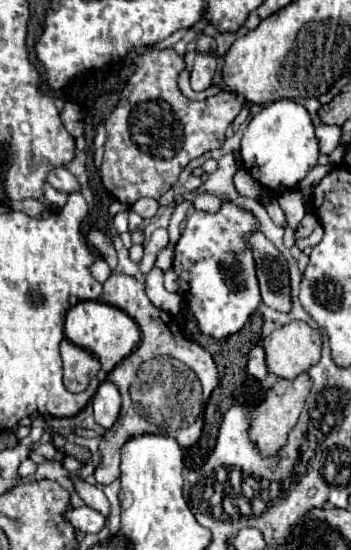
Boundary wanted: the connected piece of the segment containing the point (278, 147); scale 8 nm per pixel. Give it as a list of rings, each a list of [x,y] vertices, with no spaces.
[[[278,100],[266,104],[244,130],[242,150],[244,168],[254,180],[258,180],[266,190],[282,194],[298,186],[300,180],[318,164],[318,138],[314,134],[314,124],[308,110],[296,100]]]

